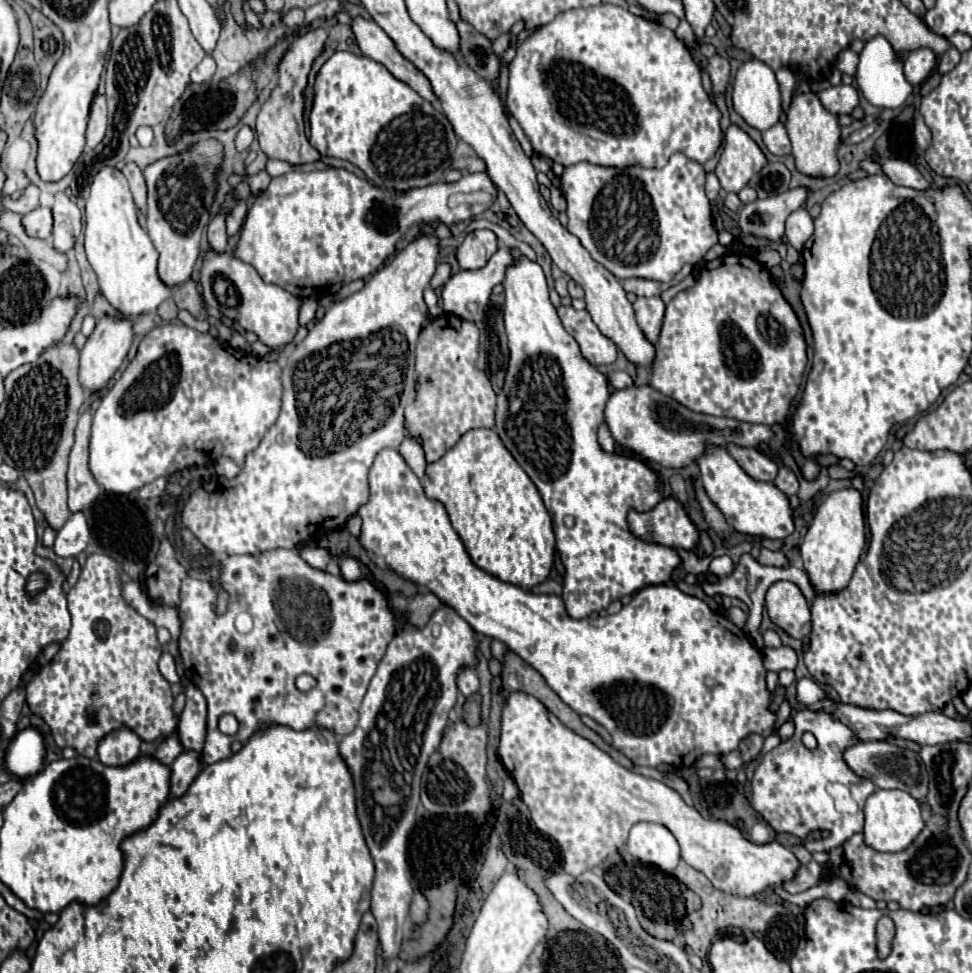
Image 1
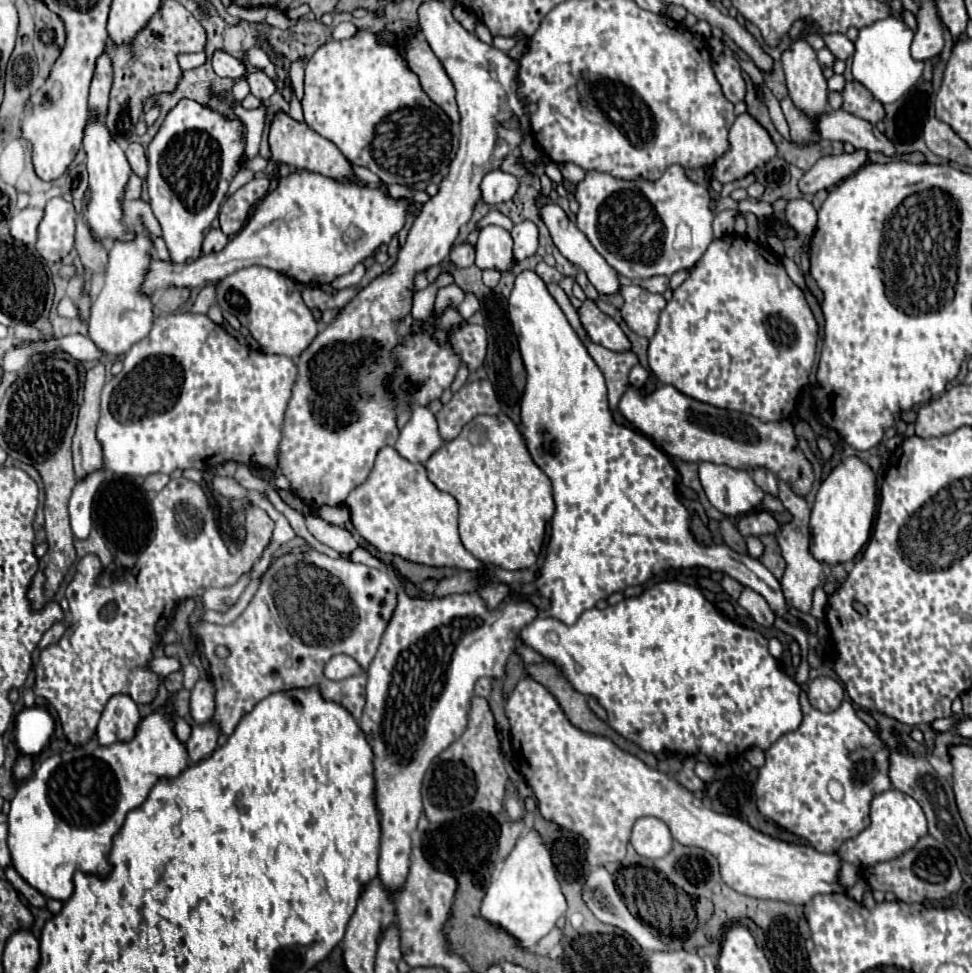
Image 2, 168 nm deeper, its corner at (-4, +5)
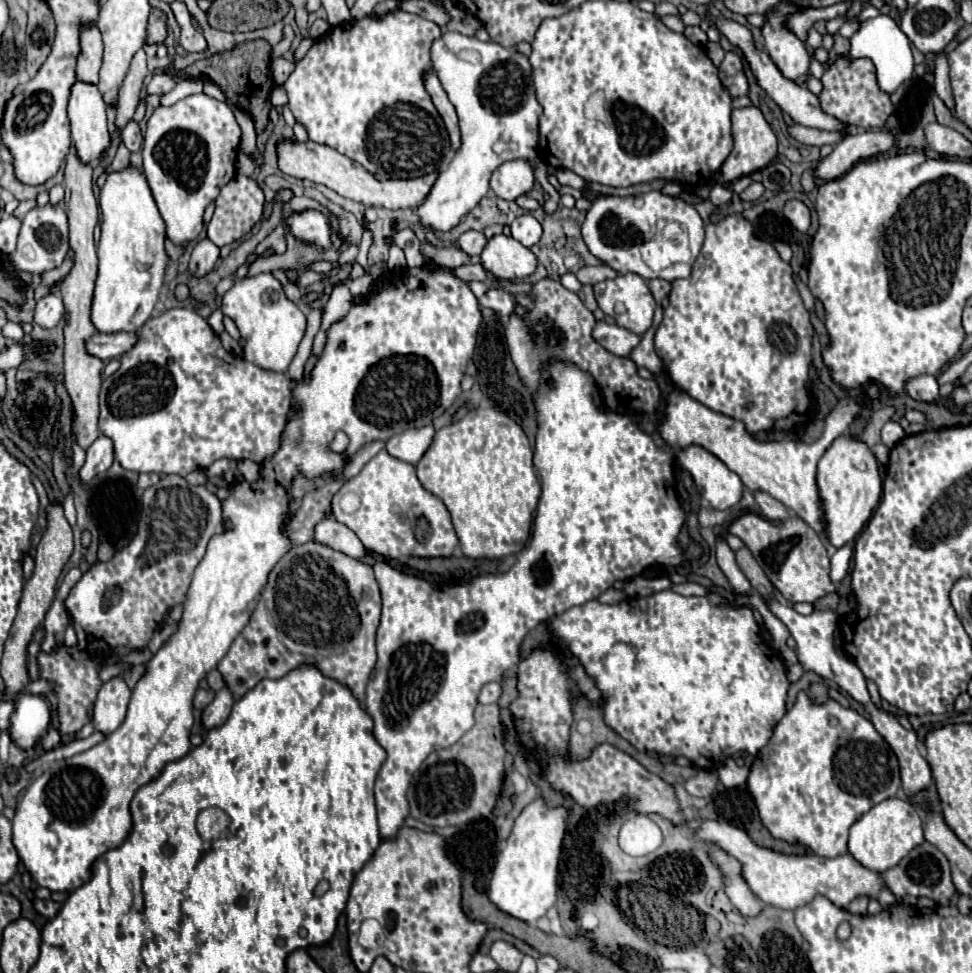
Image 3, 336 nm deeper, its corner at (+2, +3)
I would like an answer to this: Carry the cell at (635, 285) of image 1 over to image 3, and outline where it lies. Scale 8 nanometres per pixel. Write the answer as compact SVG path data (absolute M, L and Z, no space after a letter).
M648 280L648 288L650 288L652 296L660 302L670 292L670 282L666 282L666 280Z

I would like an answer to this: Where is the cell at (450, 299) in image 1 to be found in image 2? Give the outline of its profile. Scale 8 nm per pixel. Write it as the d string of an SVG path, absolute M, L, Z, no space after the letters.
M524 220L512 228L514 238L514 258L524 260L538 250L538 226L530 220Z

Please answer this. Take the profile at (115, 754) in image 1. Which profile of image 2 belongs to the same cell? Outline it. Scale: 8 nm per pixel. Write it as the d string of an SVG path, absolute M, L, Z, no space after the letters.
M114 694L106 702L102 710L102 718L98 722L98 742L102 746L114 742L126 742L134 736L136 726L140 722L138 706L128 694Z

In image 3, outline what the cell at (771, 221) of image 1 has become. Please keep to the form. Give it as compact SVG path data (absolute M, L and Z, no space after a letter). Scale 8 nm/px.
M864 132L856 136L844 136L826 158L822 158L812 170L816 180L836 180L844 176L860 158L868 160L894 148L894 138L888 132Z

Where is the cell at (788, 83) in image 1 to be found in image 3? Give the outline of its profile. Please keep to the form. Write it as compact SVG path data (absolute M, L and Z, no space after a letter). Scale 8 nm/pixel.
M788 124L788 134L808 146L824 146L824 144L838 144L842 140L842 134L838 132L824 132L824 130L814 130L814 128L806 128L802 124Z

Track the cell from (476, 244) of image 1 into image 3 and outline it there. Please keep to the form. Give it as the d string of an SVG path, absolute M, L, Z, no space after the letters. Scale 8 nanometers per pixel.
M496 234L488 238L482 254L484 270L492 272L498 280L514 280L514 278L528 278L536 270L536 256L524 248L518 240Z

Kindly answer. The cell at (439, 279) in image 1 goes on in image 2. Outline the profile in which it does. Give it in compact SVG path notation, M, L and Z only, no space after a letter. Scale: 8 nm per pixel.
M464 242L464 244L454 246L450 252L450 260L454 266L460 266L460 268L472 266L474 264L474 244Z

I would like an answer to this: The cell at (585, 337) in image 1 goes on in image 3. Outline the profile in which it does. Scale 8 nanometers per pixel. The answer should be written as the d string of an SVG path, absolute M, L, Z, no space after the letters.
M604 320L596 322L596 326L592 330L592 338L616 356L628 356L636 348L636 344L640 342L640 336L636 336L616 324L608 324Z

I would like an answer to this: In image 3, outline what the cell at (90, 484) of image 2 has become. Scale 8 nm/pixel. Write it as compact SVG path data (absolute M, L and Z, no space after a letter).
M98 436L98 440L86 452L86 462L78 474L80 484L88 486L98 474L106 472L112 466L112 462L114 462L112 442L106 436Z

